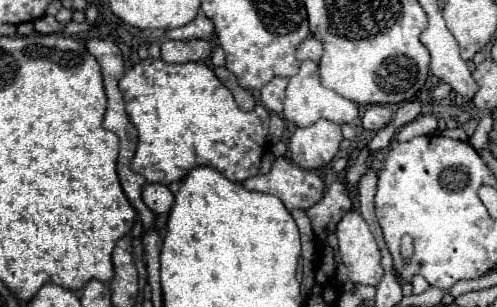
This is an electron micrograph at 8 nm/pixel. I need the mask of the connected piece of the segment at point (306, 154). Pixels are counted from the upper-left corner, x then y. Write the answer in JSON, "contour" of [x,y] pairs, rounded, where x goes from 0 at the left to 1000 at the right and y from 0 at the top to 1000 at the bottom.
{"contour":[[[642,388],[626,414],[590,433],[581,459],[586,524],[610,550],[646,550],[674,511],[686,459],[686,414],[670,394]]]}

